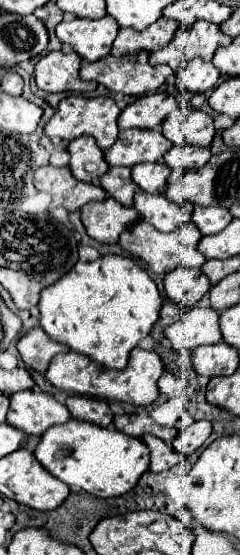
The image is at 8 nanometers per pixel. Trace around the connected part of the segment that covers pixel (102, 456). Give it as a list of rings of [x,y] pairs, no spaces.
[[[74,418],[66,424],[50,426],[40,436],[34,456],[52,476],[98,498],[112,498],[130,492],[150,466],[150,450],[140,438],[132,438],[116,428],[100,428]]]

